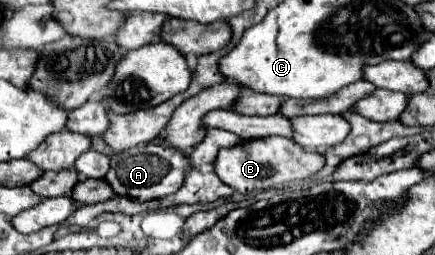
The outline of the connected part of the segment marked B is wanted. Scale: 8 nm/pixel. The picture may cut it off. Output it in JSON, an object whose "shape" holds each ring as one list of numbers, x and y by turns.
{"shape":[[267,136,263,140,245,140,235,148,221,150,215,160,217,176,239,190,241,194,249,194,253,190,269,190,275,186,283,186,291,180,305,180,315,176,325,166,325,156,317,150,305,150,293,140,283,136]]}

